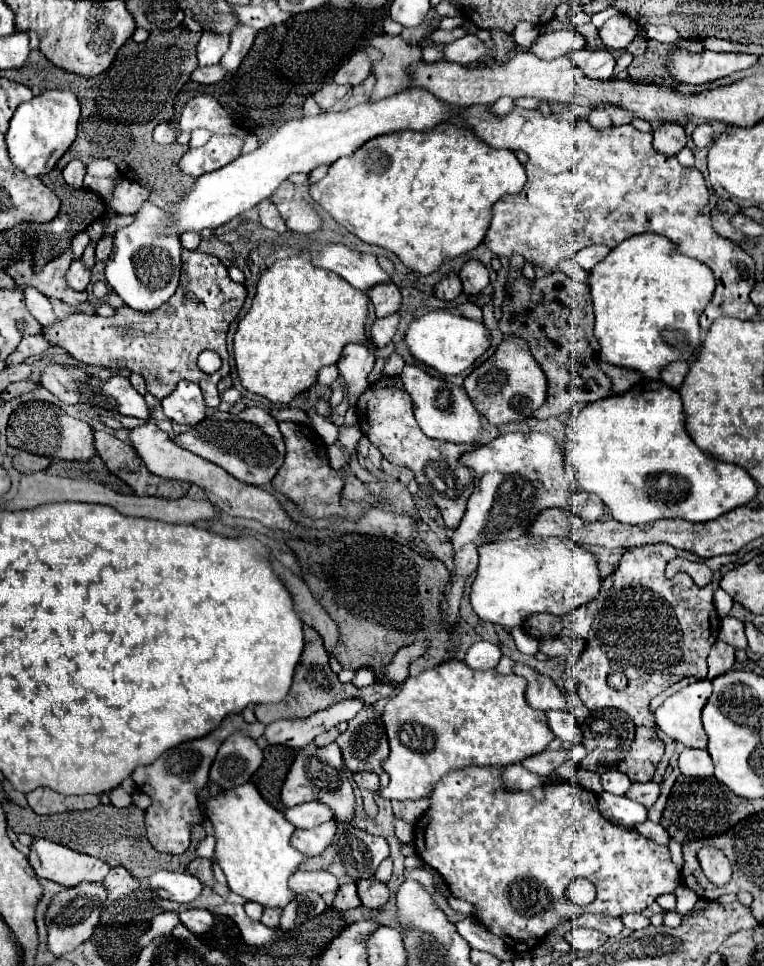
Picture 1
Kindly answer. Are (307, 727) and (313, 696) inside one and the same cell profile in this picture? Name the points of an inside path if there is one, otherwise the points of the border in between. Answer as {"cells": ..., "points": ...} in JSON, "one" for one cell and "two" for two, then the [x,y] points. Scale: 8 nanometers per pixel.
{"cells":"two","points":[[265,725],[283,719],[297,720],[307,718],[316,712],[326,710],[327,707],[333,706],[338,702],[349,699],[361,700],[365,706]]}

